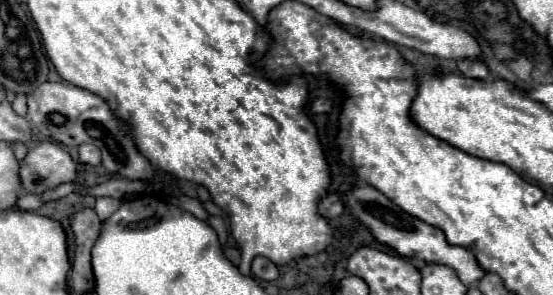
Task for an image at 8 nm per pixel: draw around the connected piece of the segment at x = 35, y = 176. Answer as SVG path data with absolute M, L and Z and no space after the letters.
M53 141L37 143L21 161L21 185L27 193L41 193L55 185L73 181L77 165L71 155Z

